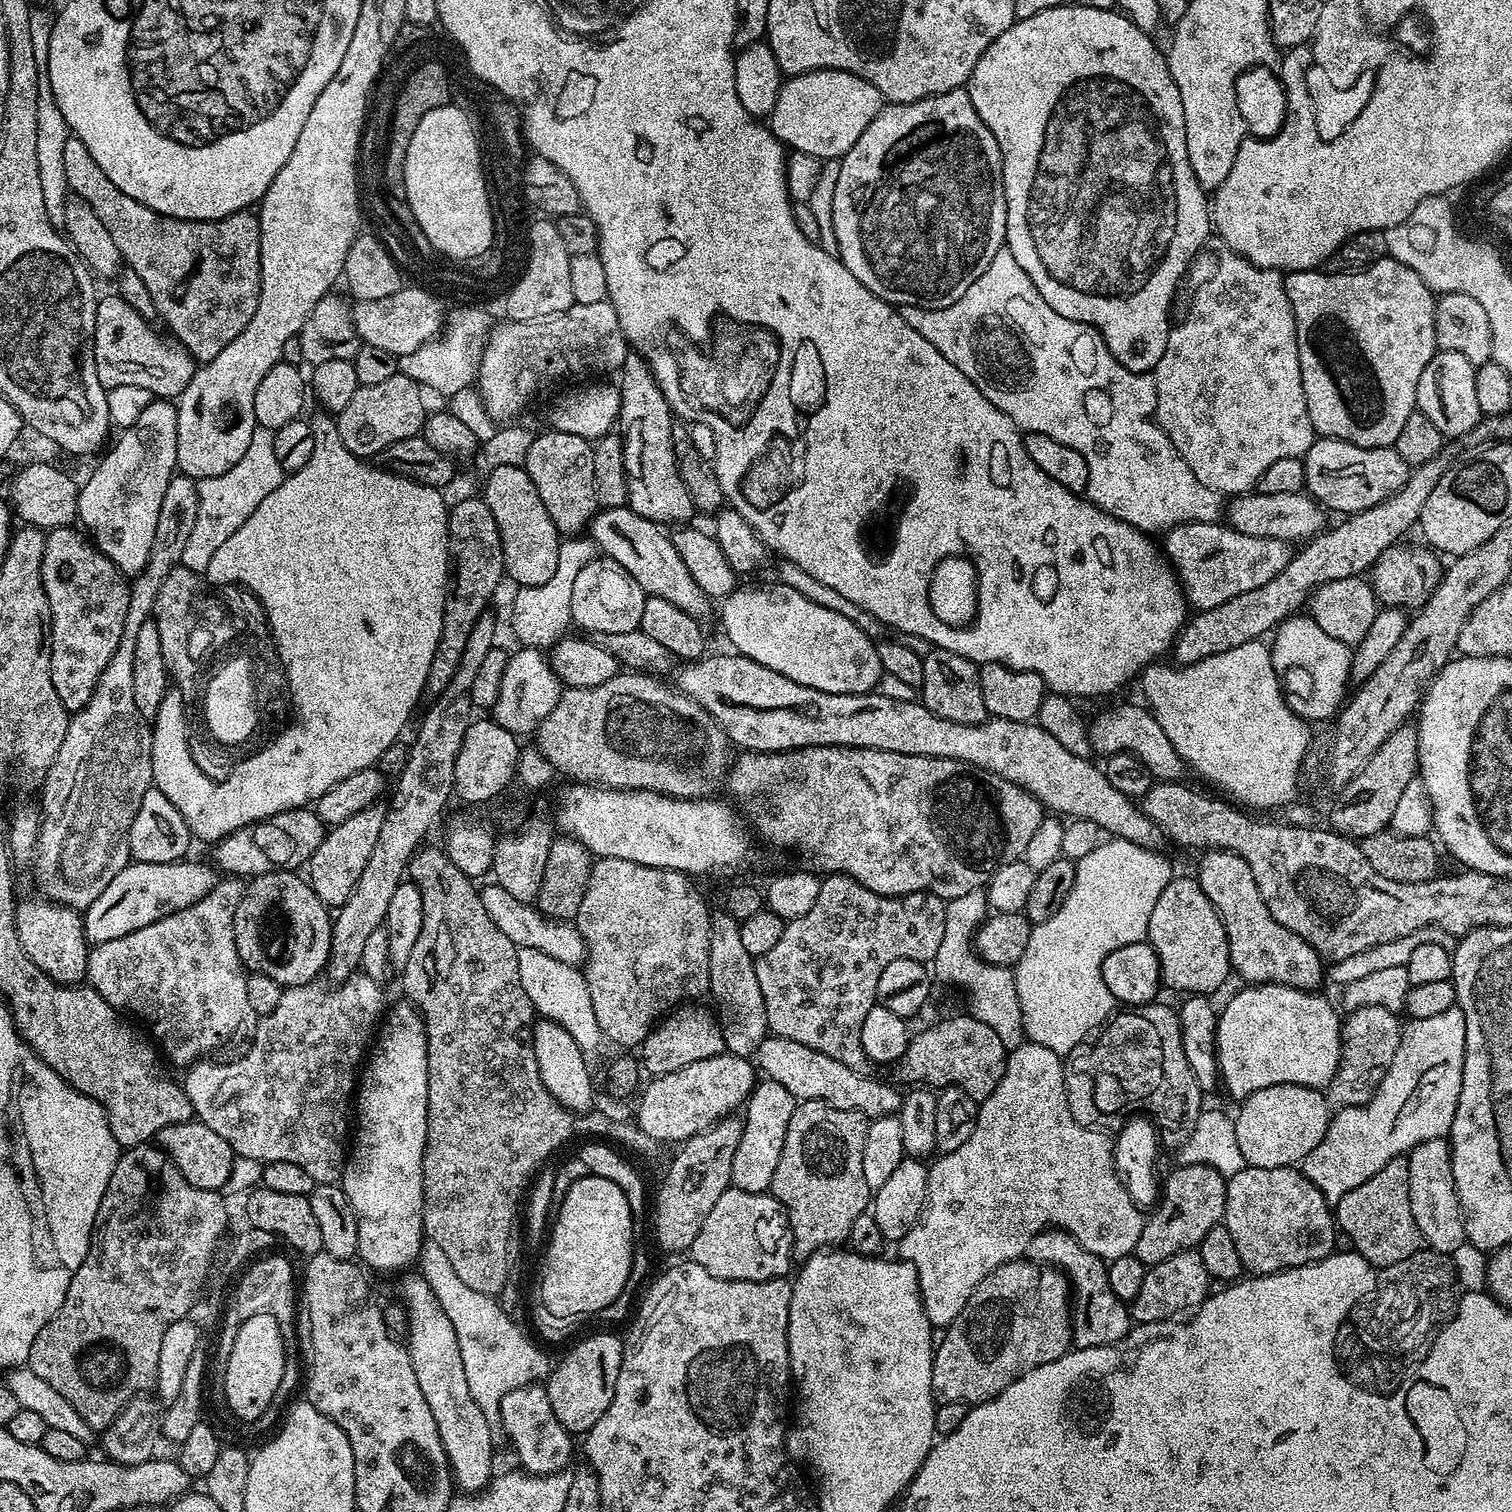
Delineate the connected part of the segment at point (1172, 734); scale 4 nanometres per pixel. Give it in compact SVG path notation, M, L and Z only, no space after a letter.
M1263 639L1242 642L1242 646L1234 646L1234 650L1214 654L1196 664L1180 668L1177 673L1168 672L1156 681L1148 680L1144 684L1144 696L1157 713L1172 712L1175 708L1192 708L1188 716L1181 720L1160 720L1166 737L1170 738L1170 742L1191 771L1193 768L1202 779L1209 780L1214 787L1221 788L1224 792L1229 792L1224 794L1231 797L1237 805L1247 806L1249 809L1284 810L1297 799L1296 779L1300 776L1300 768L1305 763L1310 745L1309 725L1285 700L1281 678L1272 665L1272 649L1264 643Z

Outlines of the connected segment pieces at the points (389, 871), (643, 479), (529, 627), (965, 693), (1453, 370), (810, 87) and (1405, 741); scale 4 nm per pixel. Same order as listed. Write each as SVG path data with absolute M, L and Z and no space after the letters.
M401 767L392 798L387 801L382 831L365 870L353 894L337 909L332 923L332 950L326 967L327 979L334 984L343 983L359 968L363 947L374 930L383 927L391 897L403 883L413 853L421 845L424 834L441 814L449 798L455 793L454 774L410 774Z
M630 354L626 358L623 371L634 383L640 384L637 388L624 388L623 403L620 405L620 420L628 423L628 433L624 436L624 480L628 483L627 507L634 510L634 514L642 514L642 518L650 518L661 526L684 526L694 515L691 496L687 492L686 482L680 477L679 464L676 461L675 446L672 441L671 430L674 423L674 413L668 407L666 398L656 386L656 379L648 370L648 363L639 354Z
M590 536L567 537L561 541L558 550L558 561L554 578L538 586L517 585L516 594L512 602L512 630L523 647L550 648L557 641L563 639L569 631L572 623L572 607L570 606L571 595L574 592L574 579L581 573L582 567L586 566L597 557L598 549Z
M935 646L923 653L922 686L918 689L919 699L939 719L954 723L981 724L989 719L986 702L982 702L982 682L980 669L970 658L954 654Z
M1437 350L1430 362L1426 362L1422 378L1418 378L1416 412L1430 421L1441 437L1464 436L1482 420L1475 381L1476 369L1477 365L1472 364L1466 354L1458 354L1458 350Z
M823 68L807 72L801 76L789 76L780 85L778 102L774 102L774 110L770 117L772 133L778 137L781 144L787 146L792 152L814 155L823 162L839 161L862 138L862 130L874 122L880 109L885 107L886 101L870 82L858 78L849 72Z
M1407 722L1374 750L1373 756L1366 761L1360 772L1338 792L1335 797L1336 805L1332 808L1332 820L1337 825L1333 825L1345 833L1356 834L1352 832L1358 831L1360 827L1364 827L1365 833L1377 831L1379 824L1376 823L1379 822L1380 816L1382 821L1388 822L1394 814L1402 790L1405 790L1406 784L1417 775L1417 756L1416 729Z

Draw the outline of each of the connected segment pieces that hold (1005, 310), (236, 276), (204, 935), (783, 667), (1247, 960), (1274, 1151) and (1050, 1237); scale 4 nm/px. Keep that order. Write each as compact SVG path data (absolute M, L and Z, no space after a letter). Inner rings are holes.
M1007 246L1000 248L998 254L994 254L994 262L990 262L990 266L986 266L986 274L983 275L984 284L986 284L986 298L984 298L984 306L978 306L978 328L952 328L950 332L936 332L932 328L920 328L918 332L922 334L922 338L926 338L933 344L937 350L946 357L946 359L958 366L958 370L962 370L962 374L966 374L966 378L970 378L970 382L974 382L974 386L978 386L978 390L982 390L982 394L986 394L986 398L990 398L990 402L994 402L994 406L998 406L998 410L1002 410L1002 414L1010 417L1021 433L1027 434L1037 432L1038 434L1046 434L1046 438L1054 438L1054 442L1062 442L1062 446L1070 446L1074 450L1078 450L1078 454L1082 454L1082 458L1088 467L1088 487L1086 489L1087 499L1099 506L1106 514L1110 514L1114 518L1118 518L1122 522L1126 522L1130 526L1140 529L1141 532L1156 534L1156 531L1167 530L1176 527L1177 524L1215 524L1222 516L1222 496L1221 493L1210 490L1206 486L1202 486L1202 482L1198 482L1198 478L1194 478L1194 470L1190 470L1190 466L1186 466L1186 462L1182 458L1182 454L1178 454L1178 450L1174 446L1174 442L1170 442L1170 438L1164 433L1159 424L1156 423L1152 415L1156 411L1156 378L1155 375L1146 372L1131 372L1126 370L1126 376L1116 380L1120 382L1118 386L1114 386L1114 390L1120 392L1120 398L1116 396L1114 400L1122 400L1118 406L1108 406L1108 410L1112 410L1112 418L1108 412L1102 412L1102 406L1088 406L1092 402L1086 402L1086 398L1080 398L1076 394L1076 374L1084 374L1086 372L1086 364L1092 364L1092 342L1102 342L1102 334L1088 324L1082 322L1074 322L1070 318L1062 318L1062 314L1058 314L1054 310L1050 310L1050 306L1046 306L1046 298L1042 298L1042 294L1038 294L1038 290L1034 286L1034 282L1030 282L1030 278L1026 274L1026 270L1022 270L1022 266L1018 266L1018 262L1014 258L1014 254L1010 254ZM1086 342L1086 358L1084 364L1074 356L1072 358L1072 350L1068 354L1068 348L1074 348L1076 344ZM1100 408L1098 418L1088 412Z
M69 135L66 142L62 161L69 189L88 203L94 214L102 220L117 243L123 263L127 267L129 264L133 274L144 283L157 314L168 323L167 331L179 343L191 345L192 331L196 328L192 315L196 311L201 312L201 334L219 342L231 340L244 329L244 324L250 322L250 318L254 318L260 297L260 218L255 211L235 212L217 220L183 220L163 216L161 212L150 210L150 206L130 198L130 194L122 194L122 190L118 190L118 186L106 178L102 166L94 162L90 150L86 150L84 143L73 135Z
M240 878L221 879L216 888L194 902L194 906L178 910L150 926L142 926L142 930L134 930L132 986L120 990L120 998L113 1004L116 1009L133 1012L148 1020L151 1035L157 1041L164 1040L169 1058L183 1066L191 1065L223 1040L238 1035L243 1028L251 1029L257 1023L257 1013L252 1013L252 1000L248 997L246 969L234 942L234 910L238 910L238 902L242 902L244 886L245 881Z
M773 582L773 584L741 583L732 593L723 597L721 604L724 605L721 608L719 605L718 616L720 612L720 620L724 623L724 632L728 635L729 642L736 647L733 649L739 655L750 658L762 666L770 666L770 670L778 670L778 674L786 674L786 678L794 678L794 682L802 682L802 686L810 686L814 690L822 690L826 694L862 694L873 691L877 687L876 683L882 680L880 659L873 637L865 634L854 622L850 622L850 618L846 618L846 614L838 614L838 610L826 610L826 606L818 606L818 602L810 602L810 598L798 594L798 590L794 590L794 586L786 586L779 582Z
M1214 848L1203 853L1200 860L1200 873L1198 879L1200 889L1210 898L1210 902L1221 916L1228 939L1228 953L1232 959L1231 971L1236 972L1249 985L1253 984L1285 984L1291 988L1302 988L1305 990L1316 990L1321 986L1320 979L1325 979L1326 968L1320 956L1312 946L1294 930L1286 930L1282 922L1278 922L1270 914L1258 886L1254 882L1254 874L1250 874L1250 866L1238 854L1227 852L1225 848Z
M1279 1084L1263 1087L1262 1090L1255 1091L1241 1101L1238 1106L1240 1110L1238 1114L1235 1113L1233 1121L1236 1142L1241 1147L1245 1165L1256 1169L1276 1169L1293 1167L1301 1163L1301 1160L1322 1142L1329 1126L1332 1108L1329 1099L1324 1095L1323 1091L1316 1088Z
M1049 1226L1026 1242L1024 1256L1038 1264L1051 1265L1066 1275L1071 1287L1071 1343L1075 1347L1093 1348L1113 1344L1133 1327L1129 1305L1119 1300L1110 1288L1108 1264L1090 1254L1090 1250L1083 1248L1070 1233Z

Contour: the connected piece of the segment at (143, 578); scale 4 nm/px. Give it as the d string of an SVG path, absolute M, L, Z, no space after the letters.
M187 474L173 475L166 498L162 498L162 510L158 514L158 530L148 565L130 584L130 606L126 610L125 637L133 637L144 622L153 619L159 587L166 581L166 576L170 574L172 568L180 564L182 550L186 547L186 541L190 539L190 533L194 531L194 518L198 518L199 501L200 490L197 481L192 480Z

